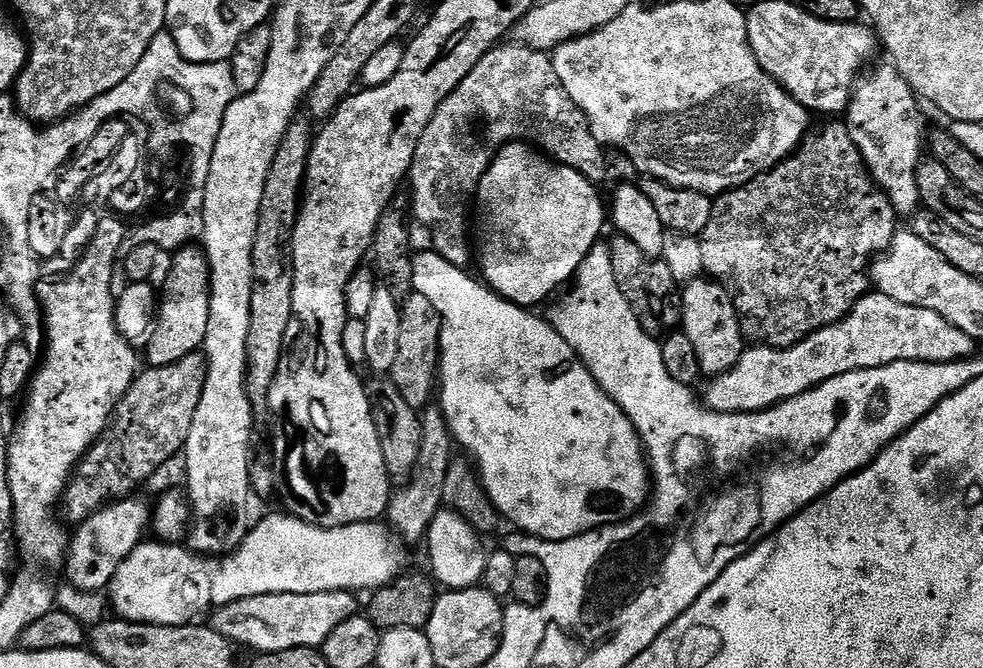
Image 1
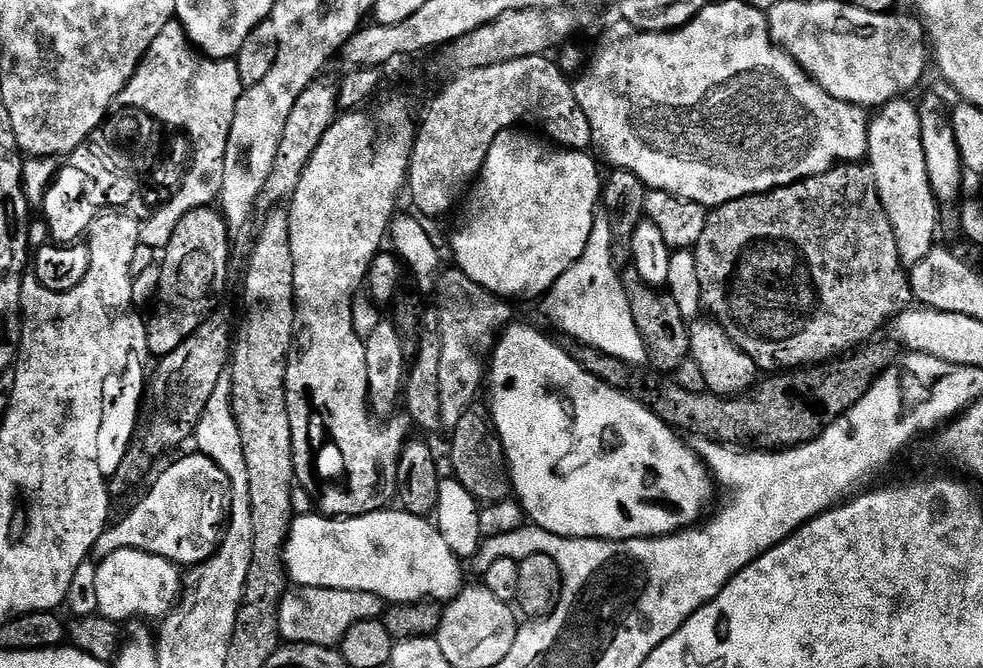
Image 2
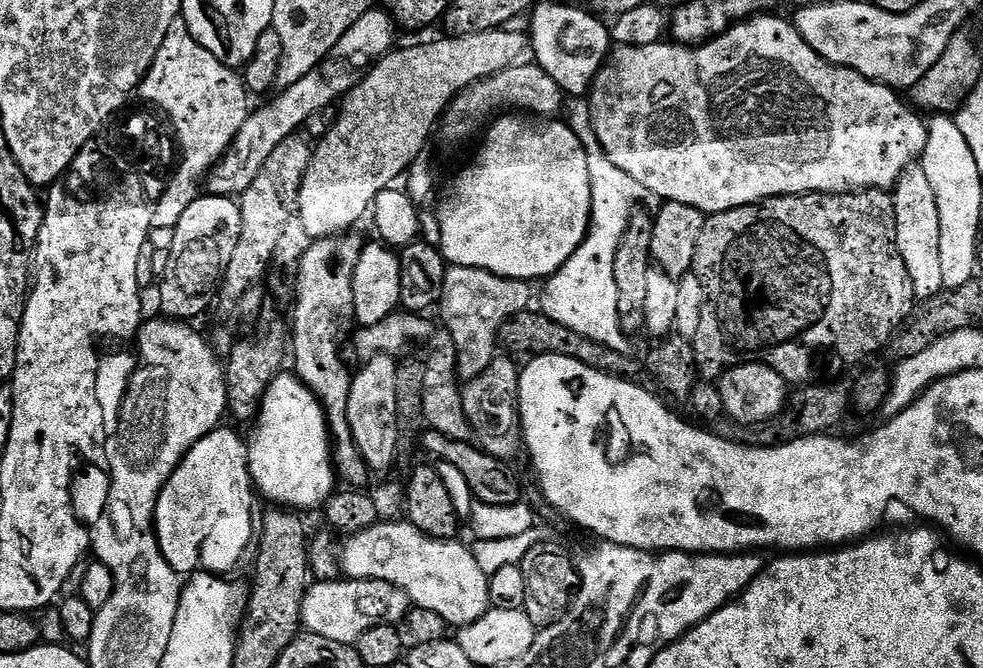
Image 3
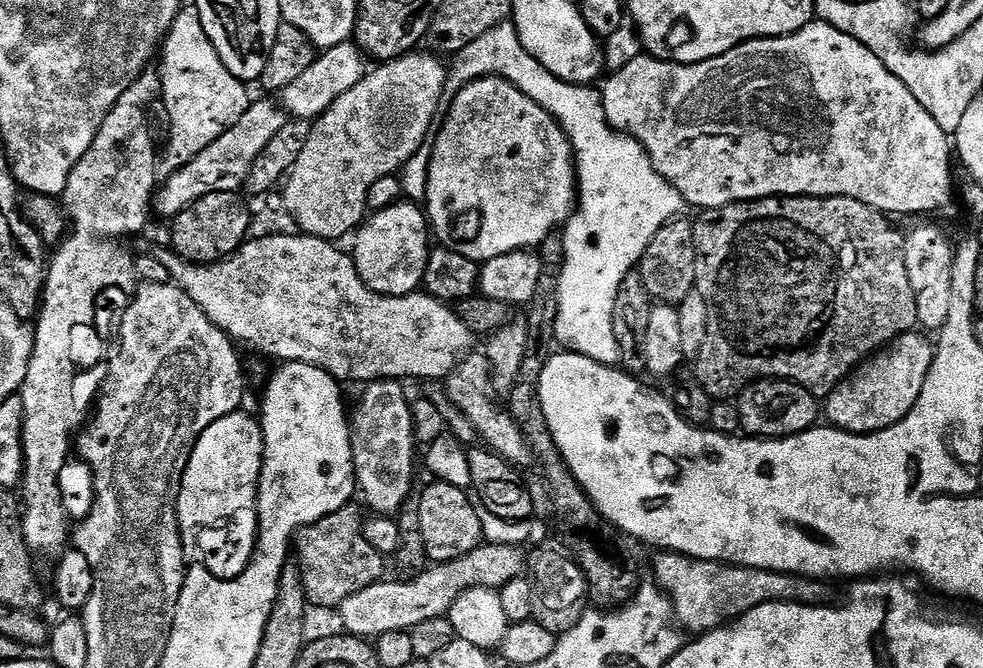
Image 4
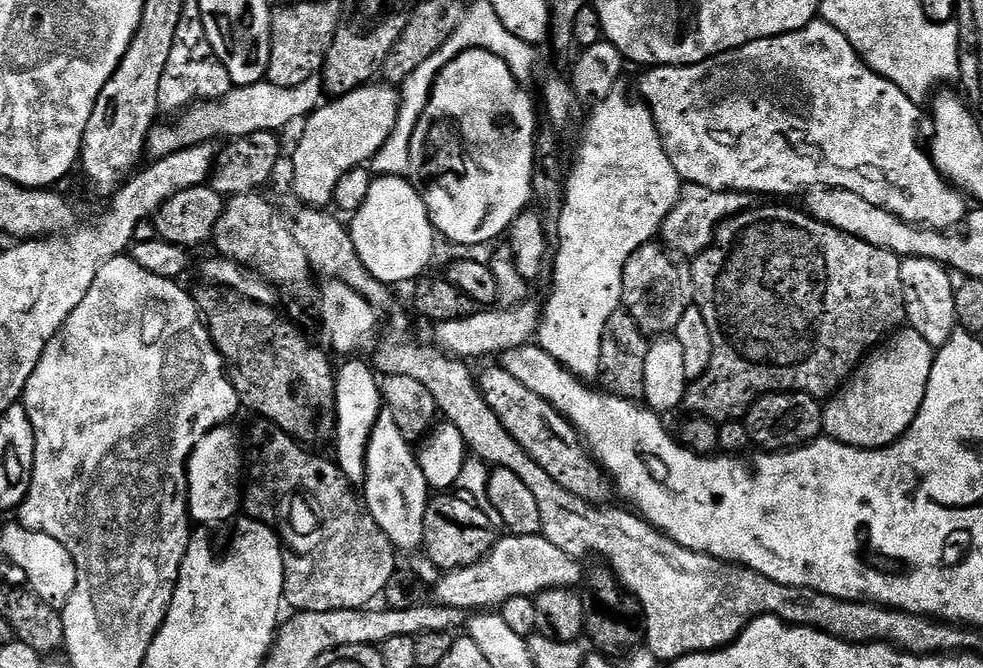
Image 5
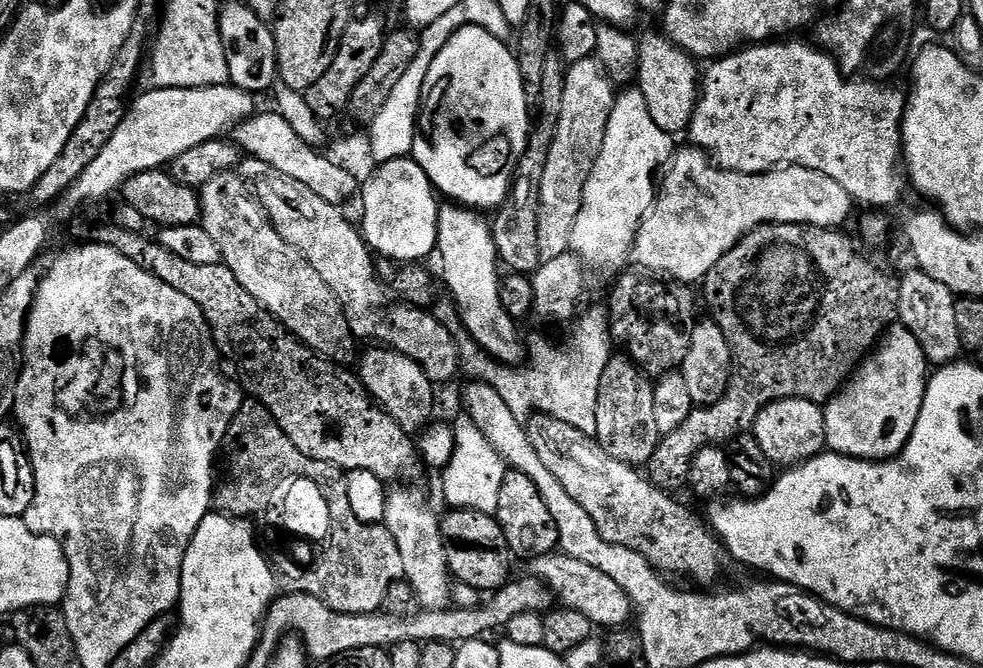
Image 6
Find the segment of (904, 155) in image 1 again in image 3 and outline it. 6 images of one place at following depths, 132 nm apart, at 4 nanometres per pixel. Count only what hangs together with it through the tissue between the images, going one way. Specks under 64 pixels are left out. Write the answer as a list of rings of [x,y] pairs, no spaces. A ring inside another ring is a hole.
[[[913,166],[901,176],[891,193],[896,229],[898,230],[898,250],[910,270],[910,282],[914,282],[914,294],[917,301],[923,302],[945,291],[942,282],[942,261],[940,261],[940,243],[942,243],[942,222],[938,222],[938,201],[923,167]]]

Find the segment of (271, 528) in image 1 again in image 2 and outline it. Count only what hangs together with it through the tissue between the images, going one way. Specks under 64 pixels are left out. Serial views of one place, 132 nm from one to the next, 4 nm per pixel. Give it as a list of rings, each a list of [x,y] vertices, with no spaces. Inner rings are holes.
[[[403,510],[388,511],[343,518],[323,514],[296,516],[284,544],[284,571],[287,572],[289,581],[302,588],[369,592],[389,605],[447,602],[455,599],[466,584],[464,572],[460,569],[461,557],[456,556],[450,546],[446,546],[446,538],[442,538],[431,519]],[[123,548],[117,552],[103,557],[96,564],[98,574],[98,606],[96,612],[99,615],[112,620],[114,623],[123,625],[127,622],[136,622],[143,618],[145,621],[163,621],[164,617],[176,607],[182,595],[182,572],[175,564],[171,564],[166,558],[155,556],[149,552],[139,552],[133,548]]]

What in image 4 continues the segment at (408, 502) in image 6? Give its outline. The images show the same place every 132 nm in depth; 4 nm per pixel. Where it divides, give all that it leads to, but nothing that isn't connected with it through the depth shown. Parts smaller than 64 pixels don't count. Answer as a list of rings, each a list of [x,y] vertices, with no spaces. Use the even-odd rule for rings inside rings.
[[[399,380],[371,381],[356,404],[356,413],[353,411],[350,416],[358,492],[376,514],[399,513],[416,476],[412,461],[418,451],[416,431],[412,428],[410,396],[404,393],[404,387]]]

